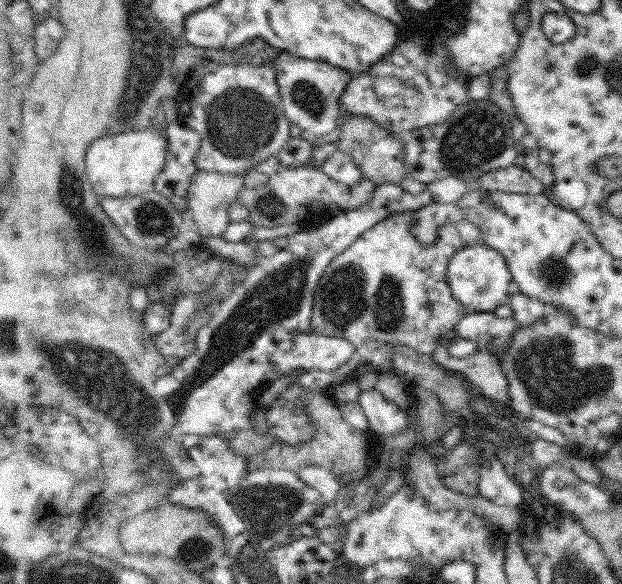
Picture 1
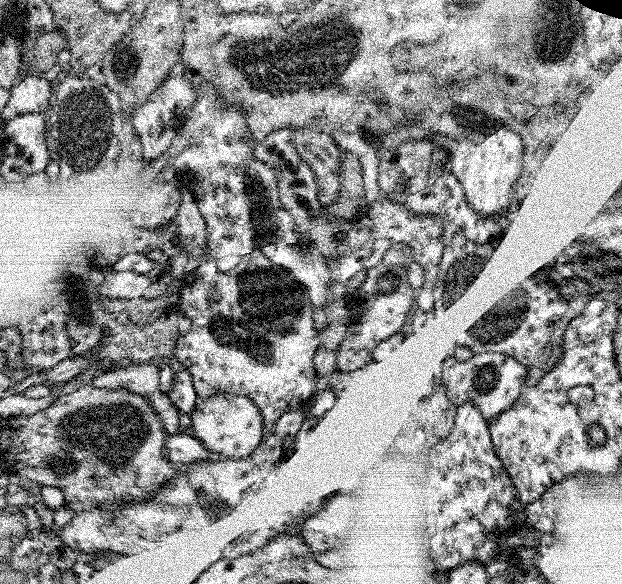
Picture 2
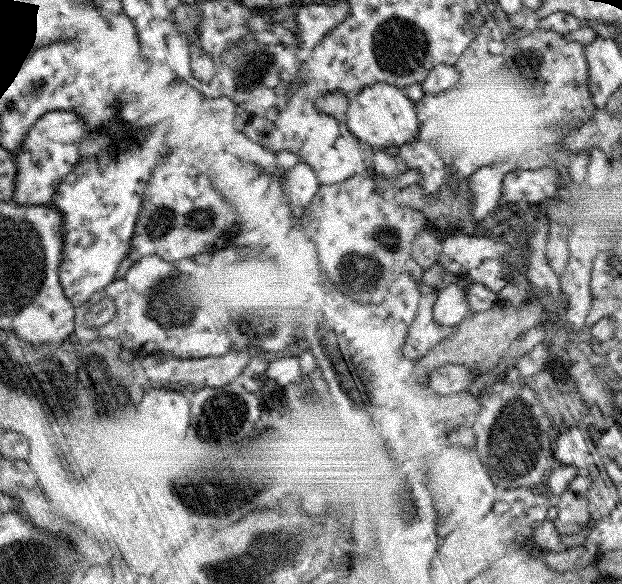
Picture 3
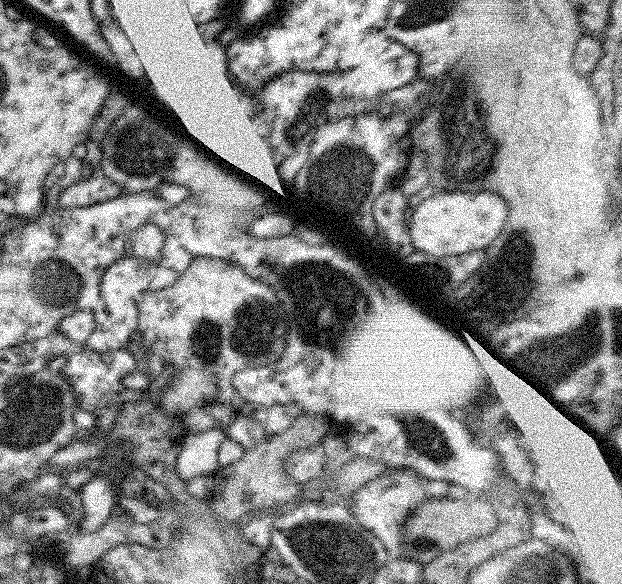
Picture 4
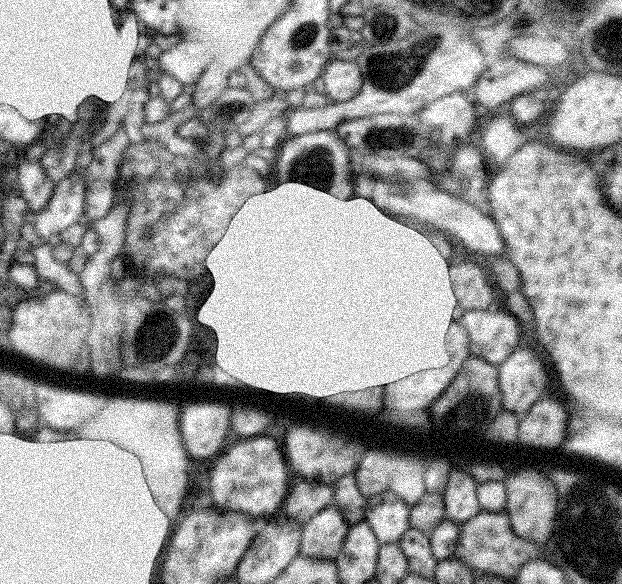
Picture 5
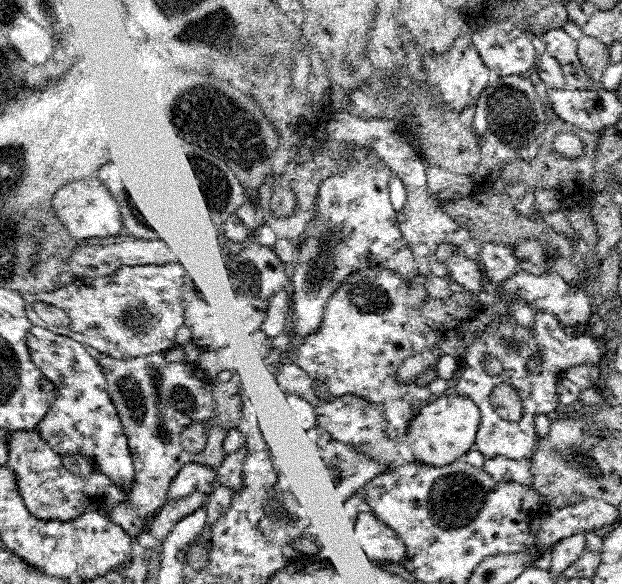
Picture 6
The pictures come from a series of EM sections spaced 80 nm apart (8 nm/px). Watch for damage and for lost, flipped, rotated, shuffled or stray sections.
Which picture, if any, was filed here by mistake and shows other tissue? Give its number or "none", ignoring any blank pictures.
5

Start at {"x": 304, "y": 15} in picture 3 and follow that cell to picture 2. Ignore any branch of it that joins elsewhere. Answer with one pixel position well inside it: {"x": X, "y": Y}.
{"x": 324, "y": 532}

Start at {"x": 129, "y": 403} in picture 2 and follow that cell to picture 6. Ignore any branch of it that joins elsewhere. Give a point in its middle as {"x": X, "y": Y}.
{"x": 573, "y": 466}

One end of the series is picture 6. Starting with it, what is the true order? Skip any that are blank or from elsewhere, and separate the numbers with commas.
6, 3, 4, 1, 2

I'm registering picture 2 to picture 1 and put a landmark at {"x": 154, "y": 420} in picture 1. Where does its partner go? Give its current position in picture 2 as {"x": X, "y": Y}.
{"x": 261, "y": 82}

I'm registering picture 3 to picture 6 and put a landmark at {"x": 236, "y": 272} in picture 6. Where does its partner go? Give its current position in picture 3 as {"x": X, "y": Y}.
{"x": 251, "y": 333}

